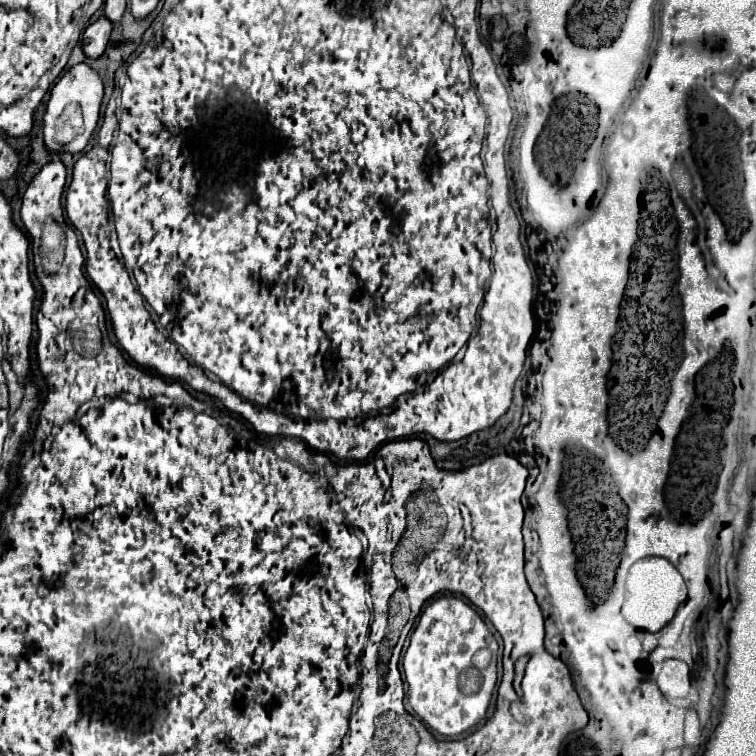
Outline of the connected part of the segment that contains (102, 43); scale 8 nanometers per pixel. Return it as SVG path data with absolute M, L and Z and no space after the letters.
M99 16L93 24L87 26L87 30L83 34L83 48L89 58L99 58L105 52L111 30L113 30L113 24L105 16Z

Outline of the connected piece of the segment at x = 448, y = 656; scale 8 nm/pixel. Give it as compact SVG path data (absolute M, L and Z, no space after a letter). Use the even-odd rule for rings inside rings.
M447 594L429 604L421 614L419 626L411 634L411 644L403 656L409 704L419 720L443 736L459 736L481 722L498 680L498 651L499 644L483 618L463 598ZM481 648L489 648L493 660L487 668L477 670L471 658Z

